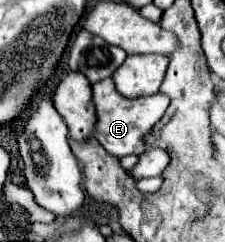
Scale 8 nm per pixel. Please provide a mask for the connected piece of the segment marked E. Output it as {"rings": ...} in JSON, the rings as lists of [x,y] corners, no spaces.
{"rings":[[[106,78],[102,82],[92,84],[92,102],[96,106],[94,138],[114,156],[128,156],[128,154],[140,156],[146,150],[144,136],[164,116],[170,98],[166,94],[158,92],[152,96],[142,96],[142,98],[130,100],[130,98],[124,98],[122,94],[116,92],[112,78]]]}

